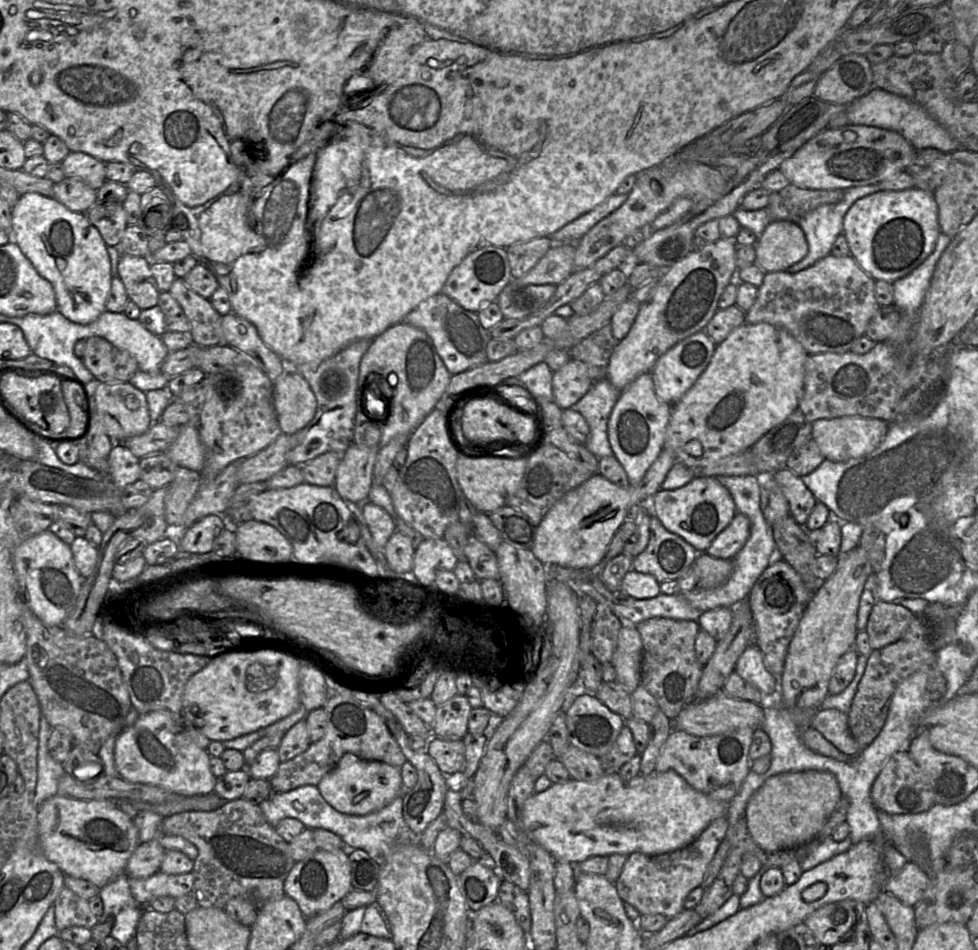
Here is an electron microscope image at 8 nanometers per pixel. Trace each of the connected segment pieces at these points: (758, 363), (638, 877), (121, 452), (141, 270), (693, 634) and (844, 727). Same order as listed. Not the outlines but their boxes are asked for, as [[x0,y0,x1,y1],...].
[[664,323,809,469],[614,817,728,919],[108,443,140,491],[118,255,160,310],[636,618,701,721],[810,709,862,757]]

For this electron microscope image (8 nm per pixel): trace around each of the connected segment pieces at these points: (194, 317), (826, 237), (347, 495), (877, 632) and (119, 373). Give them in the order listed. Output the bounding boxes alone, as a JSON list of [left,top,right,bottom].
[[169,278,227,347],[784,184,881,272],[334,444,379,504],[865,601,915,649],[81,337,139,383]]

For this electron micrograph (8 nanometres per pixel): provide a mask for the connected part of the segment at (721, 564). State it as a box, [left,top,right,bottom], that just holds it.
[694,553,732,589]

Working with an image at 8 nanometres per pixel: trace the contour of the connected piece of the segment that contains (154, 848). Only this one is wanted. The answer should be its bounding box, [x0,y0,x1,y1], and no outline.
[126,840,165,879]

